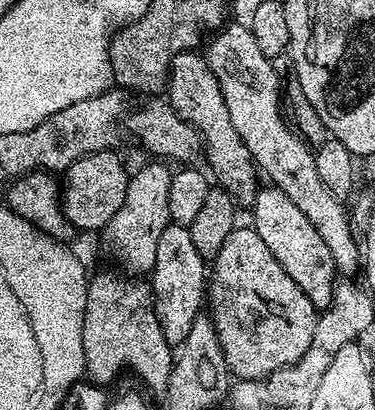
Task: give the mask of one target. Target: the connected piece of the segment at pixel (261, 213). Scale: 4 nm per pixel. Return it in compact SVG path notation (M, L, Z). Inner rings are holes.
M275 188L259 189L256 200L251 207L251 221L254 229L262 240L266 240L266 248L274 252L274 260L286 268L286 276L306 292L310 304L314 304L317 311L324 310L332 303L332 293L336 291L338 271L334 264L334 256L330 256L330 248L326 248L326 240L318 236L318 228L306 220L302 208L290 200L281 190Z

